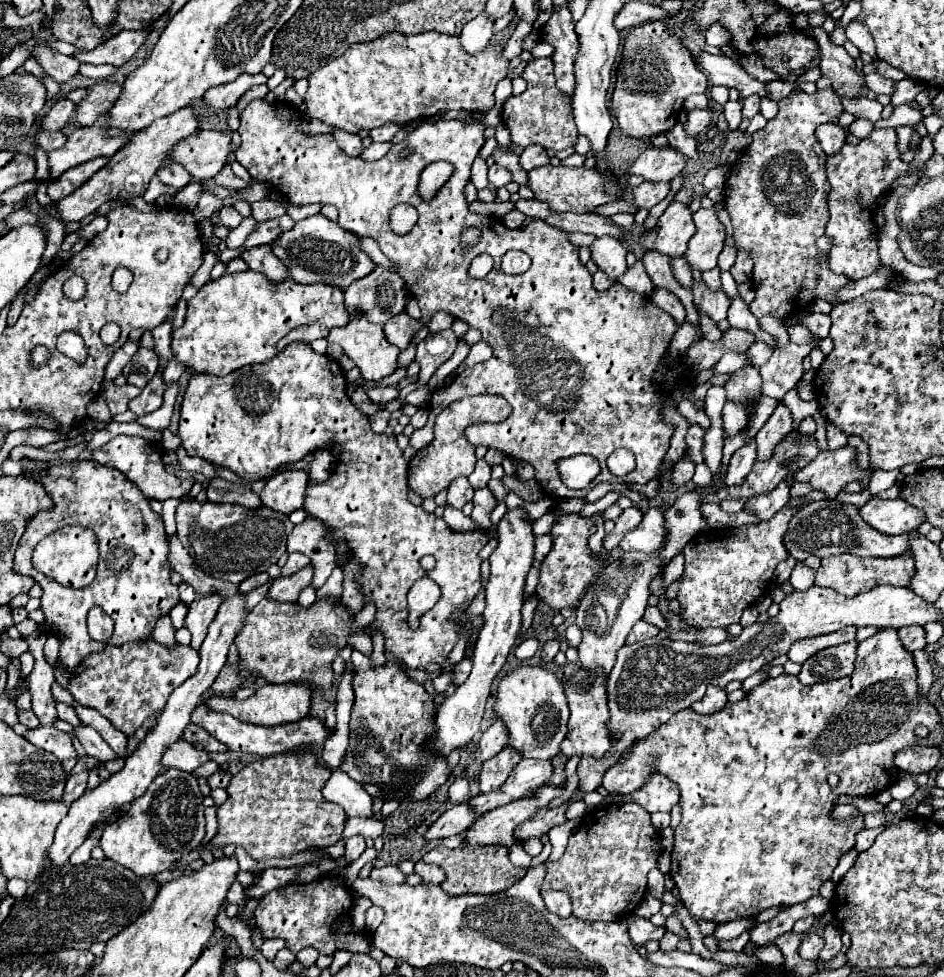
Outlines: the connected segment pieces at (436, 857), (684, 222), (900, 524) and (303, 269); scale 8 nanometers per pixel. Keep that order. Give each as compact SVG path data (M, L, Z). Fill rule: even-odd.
M437 846L429 854L425 854L423 862L435 864L445 870L447 880L441 884L441 888L451 894L451 896L461 896L461 894L497 894L517 880L525 876L525 868L513 866L507 858L507 848L505 846L467 846L467 848L445 848Z
M671 202L659 218L657 226L651 232L643 232L641 244L643 250L653 248L667 256L683 256L693 232L695 224L689 206L681 202Z
M871 498L859 514L863 520L873 526L875 530L883 534L909 534L917 530L925 522L925 512L905 504L903 500L881 500L881 498Z
M321 214L305 218L293 226L293 230L283 232L273 244L273 254L287 266L289 276L299 284L313 284L325 282L331 286L347 288L351 282L371 274L375 270L373 260L369 254L361 250L361 240L353 232L339 228L337 222L327 220Z

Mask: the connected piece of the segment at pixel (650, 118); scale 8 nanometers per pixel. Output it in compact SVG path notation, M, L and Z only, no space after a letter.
M647 22L623 32L623 52L617 66L617 82L611 96L611 108L619 122L619 128L633 138L651 138L655 134L667 132L677 124L677 116L683 108L683 102L691 94L701 94L707 90L707 76L695 64L691 52L677 34L669 32L663 22Z

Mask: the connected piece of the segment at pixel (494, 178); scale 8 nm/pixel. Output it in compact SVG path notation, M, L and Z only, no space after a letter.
M491 164L489 166L489 182L497 188L501 186L507 186L511 182L511 172L499 164Z

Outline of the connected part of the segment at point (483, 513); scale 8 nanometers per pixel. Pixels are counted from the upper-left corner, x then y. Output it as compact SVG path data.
M487 486L475 490L475 496L473 496L473 514L471 514L473 522L483 526L483 528L491 526L489 516L491 516L495 506L497 506L497 498L493 496L493 492Z

